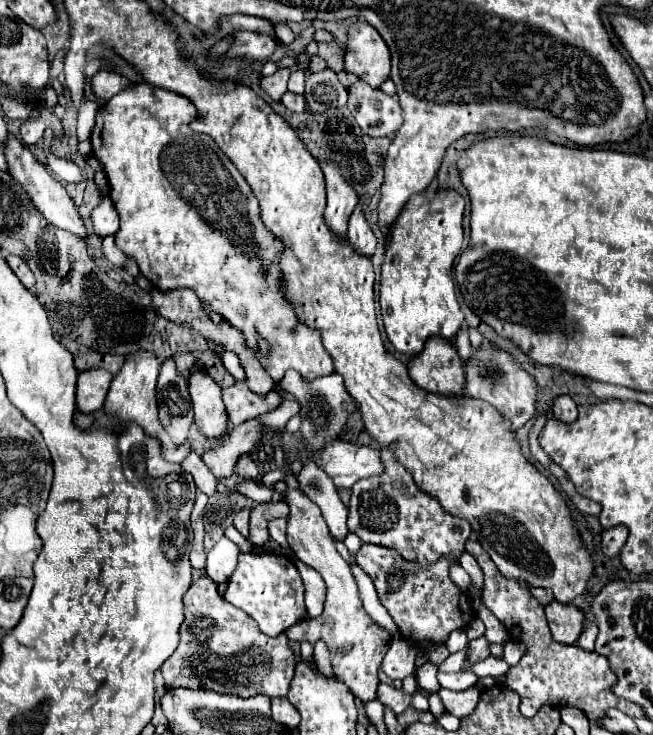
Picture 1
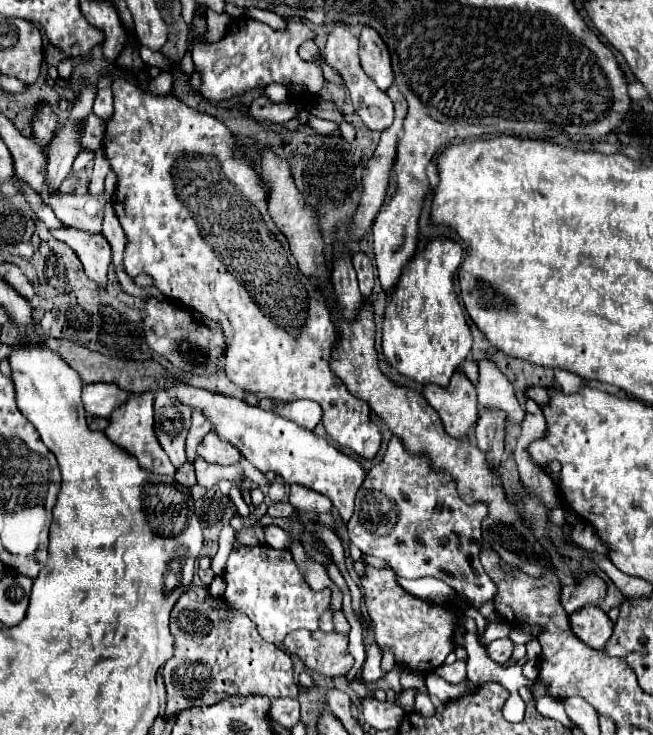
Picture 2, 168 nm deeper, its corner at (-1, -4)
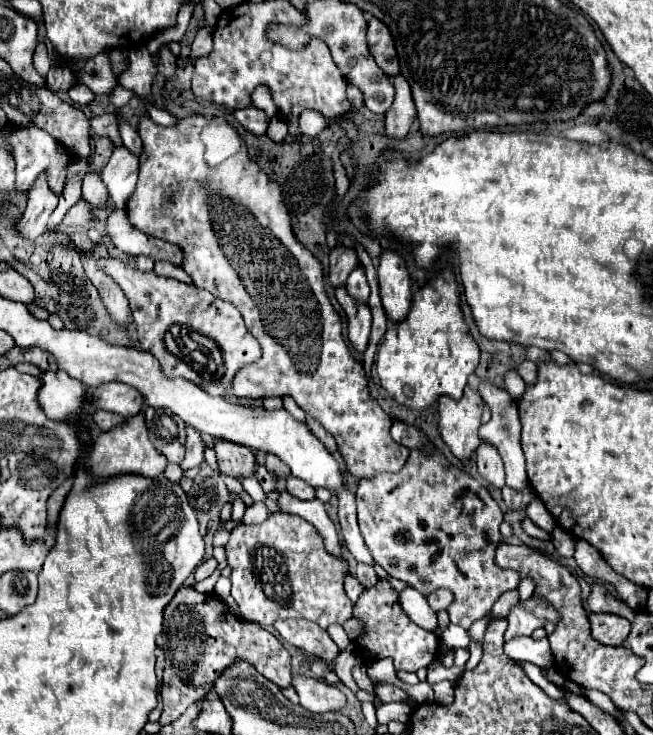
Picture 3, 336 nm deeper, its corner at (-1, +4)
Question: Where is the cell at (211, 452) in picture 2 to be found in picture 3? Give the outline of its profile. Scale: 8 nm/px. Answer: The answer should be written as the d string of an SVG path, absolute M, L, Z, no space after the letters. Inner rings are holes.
M218 440L214 444L214 450L218 456L218 468L222 474L232 476L236 480L244 480L256 474L256 456L250 448L228 440Z

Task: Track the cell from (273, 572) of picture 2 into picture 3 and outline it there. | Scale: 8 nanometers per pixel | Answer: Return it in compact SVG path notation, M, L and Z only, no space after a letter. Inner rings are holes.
M270 512L266 522L256 526L236 526L226 544L228 566L232 566L232 598L240 606L246 620L270 628L276 620L306 618L316 622L322 630L330 624L344 624L352 618L352 602L344 592L344 578L348 576L348 562L336 558L324 548L324 538L318 530L300 516Z

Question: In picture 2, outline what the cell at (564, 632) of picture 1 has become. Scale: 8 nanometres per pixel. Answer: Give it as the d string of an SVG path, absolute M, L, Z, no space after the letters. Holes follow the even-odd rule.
M582 606L570 614L570 628L590 648L602 648L612 632L612 622L598 606Z

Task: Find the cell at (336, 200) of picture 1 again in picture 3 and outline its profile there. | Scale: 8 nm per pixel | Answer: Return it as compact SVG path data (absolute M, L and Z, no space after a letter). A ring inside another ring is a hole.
M338 288L336 300L344 308L348 316L348 338L356 352L364 354L370 340L370 328L372 328L372 312L368 304L354 304L350 296L346 296L346 288Z

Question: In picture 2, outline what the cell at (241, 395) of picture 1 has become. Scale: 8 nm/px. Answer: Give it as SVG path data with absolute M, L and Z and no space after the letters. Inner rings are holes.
M194 410L192 412L192 428L190 428L190 432L188 432L188 438L186 438L186 456L188 456L188 460L190 462L194 462L196 460L196 446L200 444L200 440L208 434L208 430L210 430L210 422L208 422L208 418L202 414L202 410Z

